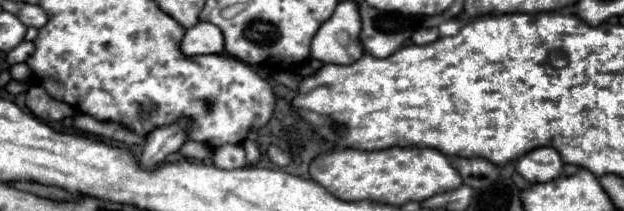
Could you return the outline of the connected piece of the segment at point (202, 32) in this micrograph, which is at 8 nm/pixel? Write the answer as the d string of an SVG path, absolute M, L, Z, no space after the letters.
M198 22L196 26L188 28L180 40L180 52L184 56L198 56L198 54L222 54L224 52L224 38L214 24Z

